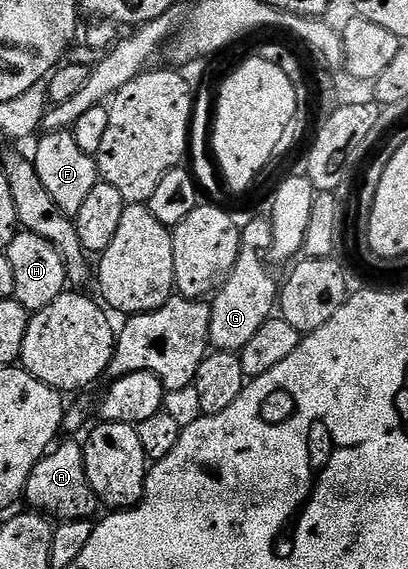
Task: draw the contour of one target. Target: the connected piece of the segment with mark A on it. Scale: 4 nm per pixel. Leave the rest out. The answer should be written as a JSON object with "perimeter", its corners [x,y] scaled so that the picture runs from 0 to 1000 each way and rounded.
{"perimeter":[[[184,772],[154,773],[147,773],[96,808],[91,821],[81,821],[66,844],[61,880],[76,886],[69,889],[78,896],[93,898],[145,919],[223,916],[230,910],[230,902],[245,900],[248,889],[213,840],[203,782],[196,777],[184,777]]]}

